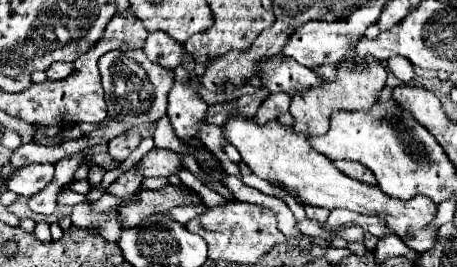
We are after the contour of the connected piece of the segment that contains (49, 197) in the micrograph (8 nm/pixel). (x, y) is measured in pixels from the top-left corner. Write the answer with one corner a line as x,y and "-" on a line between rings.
52,180
46,186
46,190
42,190
40,194
30,196
30,200
28,200
30,210
38,212
38,214
54,214
56,212
56,196
58,196
60,188
62,188
62,184
56,182
56,180

